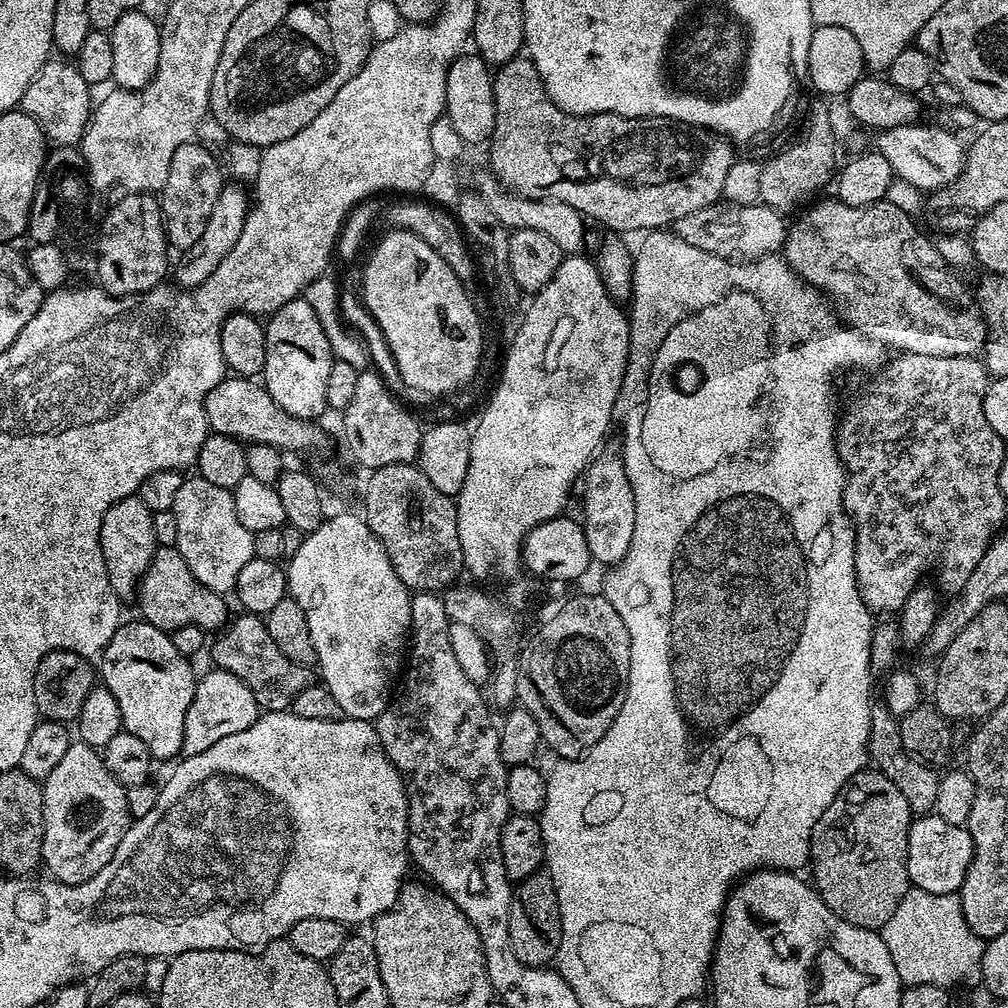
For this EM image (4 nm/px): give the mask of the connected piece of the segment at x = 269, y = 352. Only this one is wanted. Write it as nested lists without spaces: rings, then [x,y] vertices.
[[[304,298],[286,302],[267,317],[264,330],[266,362],[262,373],[264,389],[286,414],[309,422],[326,412],[326,381],[334,359],[326,330],[318,314]]]

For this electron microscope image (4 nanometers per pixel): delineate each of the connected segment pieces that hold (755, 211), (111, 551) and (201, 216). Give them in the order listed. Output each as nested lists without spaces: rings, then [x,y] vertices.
[[[763,202],[755,203],[732,206],[715,204],[710,208],[696,210],[692,214],[676,219],[672,225],[672,231],[684,242],[716,257],[737,262],[760,259],[783,249],[788,226],[787,223],[784,224],[785,219],[781,213],[766,207]]]
[[[133,494],[122,498],[117,504],[112,504],[106,510],[106,518],[102,518],[100,545],[106,562],[106,570],[110,578],[110,586],[117,596],[127,598],[139,589],[146,570],[150,566],[157,550],[156,535],[154,534],[154,513],[142,502],[139,495]]]
[[[200,142],[183,144],[174,150],[174,158],[170,158],[170,174],[158,196],[160,210],[164,213],[164,231],[173,249],[186,250],[202,238],[202,230],[206,230],[206,222],[210,222],[210,210],[214,210],[214,202],[218,202],[218,194],[225,183],[226,177],[220,173],[219,162]]]

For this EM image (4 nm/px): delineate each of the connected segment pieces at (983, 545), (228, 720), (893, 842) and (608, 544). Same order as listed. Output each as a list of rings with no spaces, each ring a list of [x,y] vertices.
[[[930,354],[897,355],[897,360],[889,359],[875,373],[876,376],[852,401],[848,409],[843,409],[836,426],[836,452],[844,463],[844,509],[852,519],[852,526],[856,529],[856,584],[860,588],[860,596],[866,606],[876,614],[879,612],[899,613],[906,598],[921,583],[920,575],[933,564],[936,576],[940,579],[939,587],[951,594],[958,594],[962,586],[966,586],[966,578],[974,574],[974,566],[982,562],[988,545],[996,539],[998,533],[1005,527],[1004,504],[1006,498],[998,486],[998,476],[1002,470],[1002,458],[1006,455],[1006,442],[994,430],[990,430],[990,422],[986,422],[984,413],[984,392],[990,383],[990,373],[976,356],[931,356]]]
[[[213,667],[199,677],[196,682],[194,702],[190,702],[190,710],[186,714],[184,727],[184,756],[198,754],[203,748],[214,746],[218,738],[226,738],[226,734],[238,734],[238,730],[246,730],[246,726],[254,726],[254,722],[262,715],[262,706],[250,686],[233,672]]]
[[[865,770],[853,776],[848,785],[830,802],[830,806],[818,818],[812,828],[812,846],[810,849],[811,879],[820,896],[846,922],[859,928],[882,930],[886,922],[898,910],[902,898],[908,893],[908,831],[912,825],[914,813],[902,798],[902,790],[885,772]]]
[[[606,452],[597,455],[589,463],[582,477],[582,488],[584,484],[584,516],[582,515],[582,520],[586,542],[590,546],[593,561],[597,565],[600,563],[615,566],[626,558],[626,554],[630,550],[630,538],[634,538],[634,494],[630,490],[630,482],[626,478],[623,459],[617,453],[615,456],[612,452]]]

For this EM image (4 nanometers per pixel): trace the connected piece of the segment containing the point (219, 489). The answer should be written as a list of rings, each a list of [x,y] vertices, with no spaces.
[[[199,474],[191,478],[185,478],[182,482],[182,490],[178,490],[178,498],[174,498],[172,507],[174,522],[176,523],[175,548],[180,551],[186,566],[198,578],[200,582],[210,590],[221,594],[228,594],[233,591],[238,582],[238,574],[242,574],[242,566],[250,562],[256,555],[254,550],[255,535],[242,522],[238,522],[238,510],[234,510],[234,498],[229,489],[222,486],[214,486],[214,482],[206,482]]]

